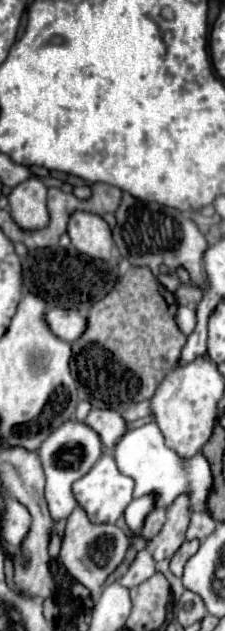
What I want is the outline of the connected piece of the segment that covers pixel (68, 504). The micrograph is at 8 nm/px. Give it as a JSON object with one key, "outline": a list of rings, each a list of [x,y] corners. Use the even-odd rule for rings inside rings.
{"outline":[[[67,422],[67,424],[59,426],[47,438],[47,444],[43,444],[43,448],[39,448],[41,464],[45,470],[45,478],[47,478],[45,500],[47,500],[47,506],[49,506],[49,512],[51,512],[51,518],[55,524],[59,520],[65,520],[77,506],[77,502],[71,494],[71,484],[89,472],[89,468],[99,460],[101,452],[103,452],[103,444],[101,444],[99,436],[91,428],[87,428],[87,424],[83,424],[83,422]]]}

